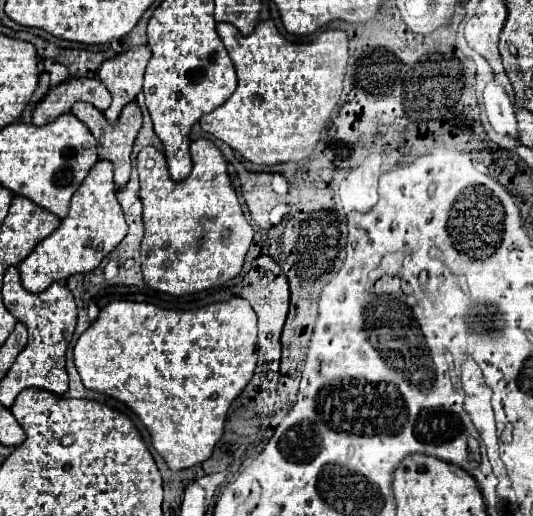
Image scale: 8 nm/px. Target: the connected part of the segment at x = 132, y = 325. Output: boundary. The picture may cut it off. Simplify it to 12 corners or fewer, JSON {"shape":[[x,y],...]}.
{"shape":[[240,296],[114,300],[78,338],[86,388],[172,470],[210,458],[258,360]]}

